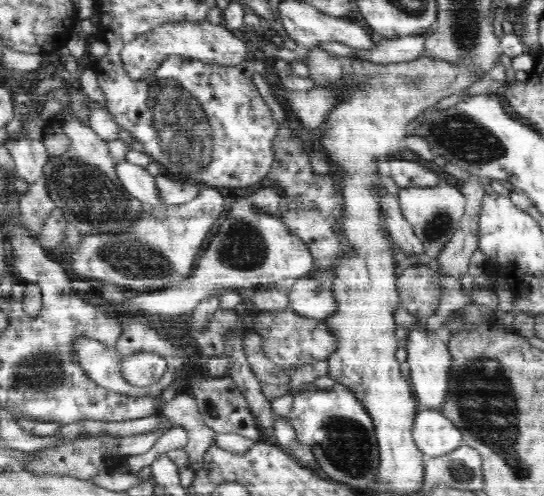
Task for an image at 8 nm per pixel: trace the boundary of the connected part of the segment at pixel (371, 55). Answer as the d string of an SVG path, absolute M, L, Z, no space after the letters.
M434 29L426 35L386 39L377 43L375 49L356 50L354 59L384 65L412 62L425 55L426 43L432 33Z

